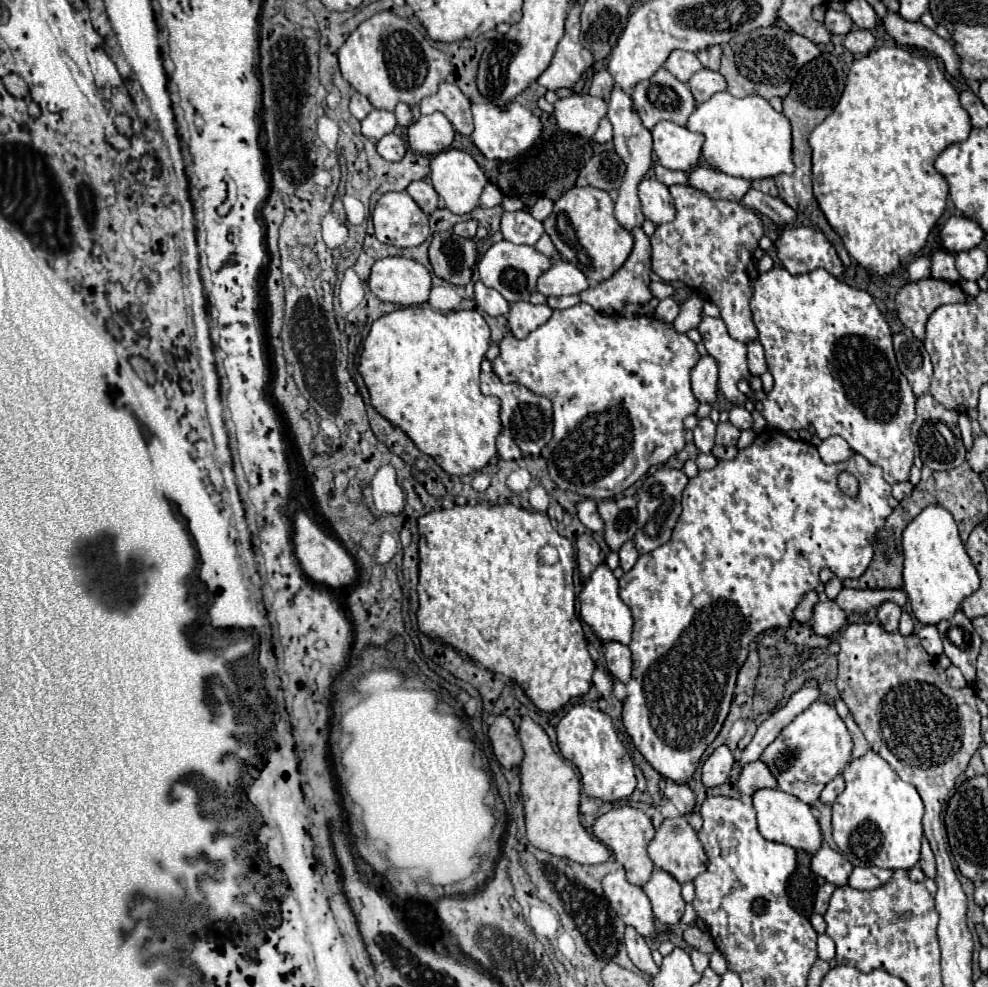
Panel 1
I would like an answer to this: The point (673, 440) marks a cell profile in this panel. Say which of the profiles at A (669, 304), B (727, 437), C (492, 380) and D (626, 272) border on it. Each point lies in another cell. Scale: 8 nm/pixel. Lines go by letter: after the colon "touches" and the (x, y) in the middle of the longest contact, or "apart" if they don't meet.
A: touches (661, 319)
B: apart
C: touches (535, 394)
D: touches (598, 310)

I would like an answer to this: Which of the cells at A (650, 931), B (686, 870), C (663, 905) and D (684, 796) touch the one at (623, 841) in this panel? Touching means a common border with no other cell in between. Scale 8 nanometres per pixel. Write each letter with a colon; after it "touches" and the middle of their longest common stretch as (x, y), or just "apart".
A: touches (628, 880)
B: touches (648, 844)
C: touches (650, 878)
D: apart

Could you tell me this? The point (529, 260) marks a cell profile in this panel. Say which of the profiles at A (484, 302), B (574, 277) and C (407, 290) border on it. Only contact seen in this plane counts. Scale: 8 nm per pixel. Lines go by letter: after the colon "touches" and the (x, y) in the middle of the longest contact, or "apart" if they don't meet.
A: touches (495, 290)
B: touches (541, 274)
C: apart

